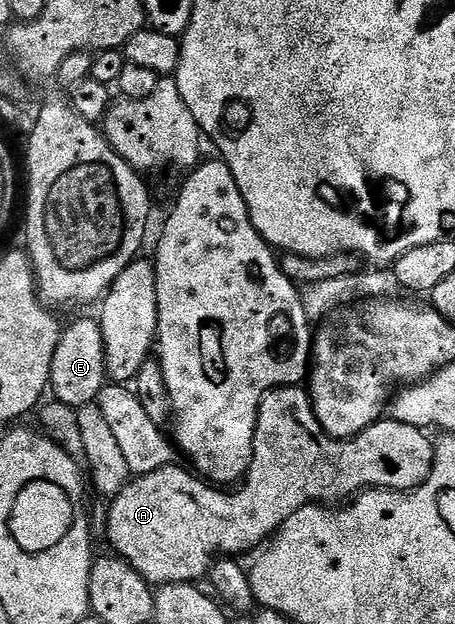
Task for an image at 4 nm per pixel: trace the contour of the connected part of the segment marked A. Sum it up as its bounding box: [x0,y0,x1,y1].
[107,386,435,586]

